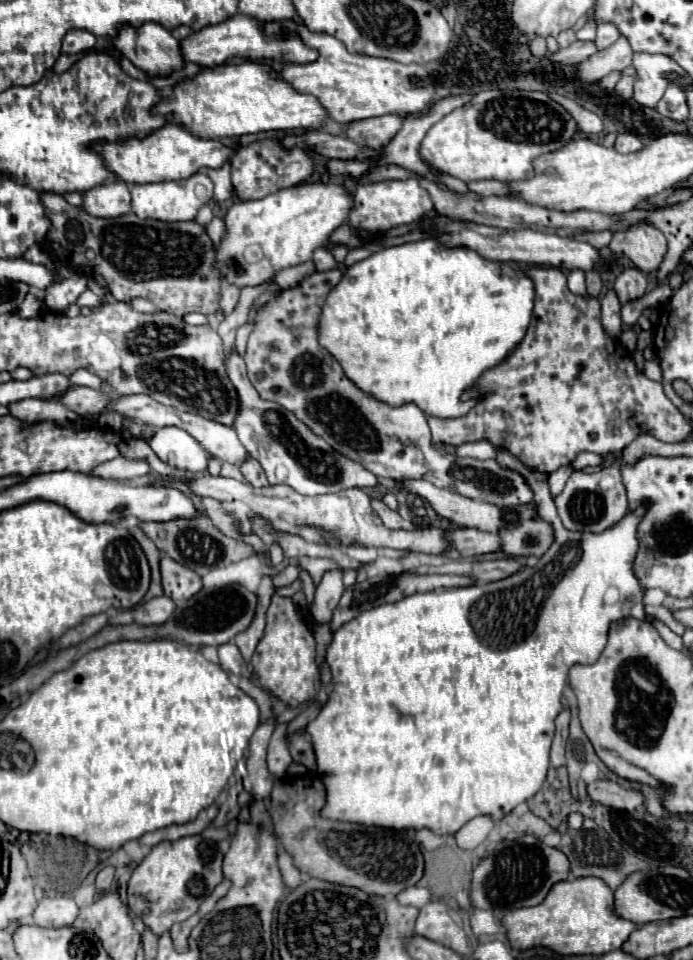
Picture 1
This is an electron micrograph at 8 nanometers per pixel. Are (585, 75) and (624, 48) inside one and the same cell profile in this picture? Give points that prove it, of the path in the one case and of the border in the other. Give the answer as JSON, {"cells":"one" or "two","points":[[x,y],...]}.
{"cells":"one","points":[[605,63]]}

